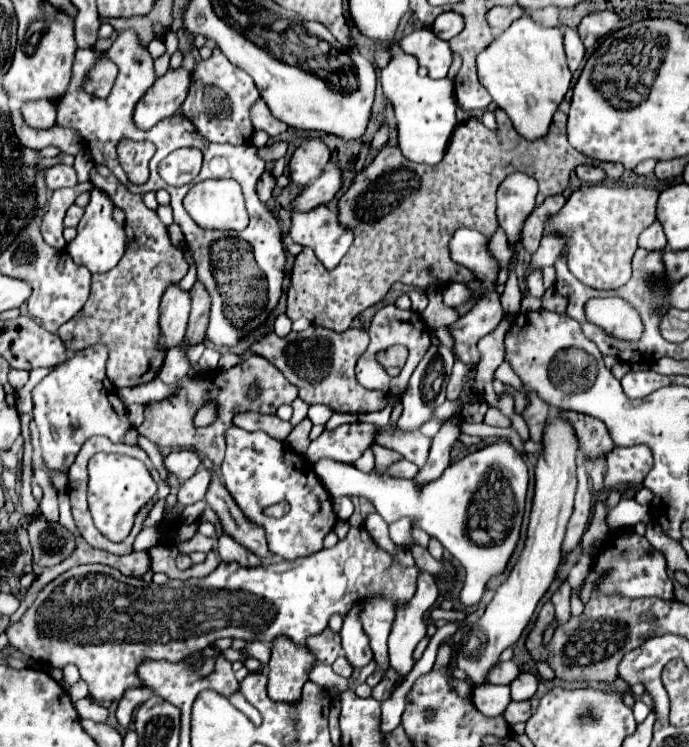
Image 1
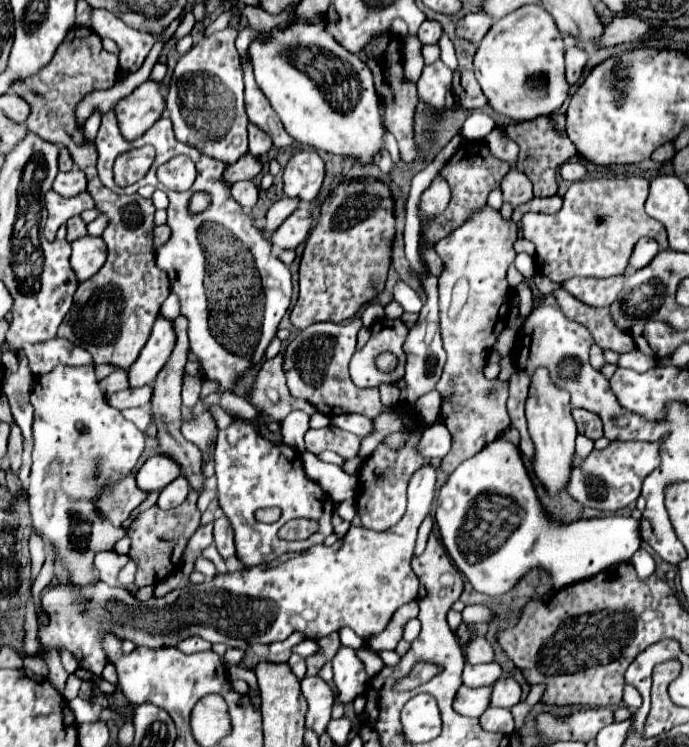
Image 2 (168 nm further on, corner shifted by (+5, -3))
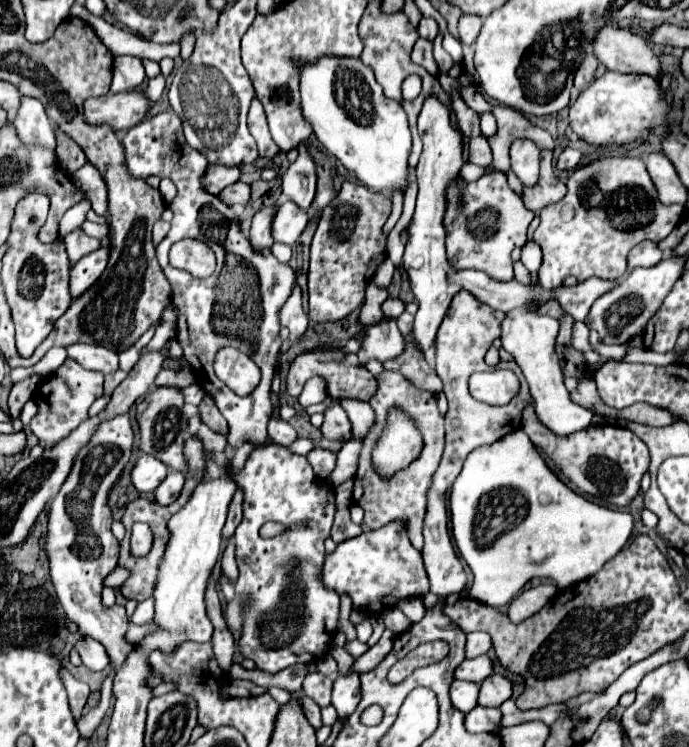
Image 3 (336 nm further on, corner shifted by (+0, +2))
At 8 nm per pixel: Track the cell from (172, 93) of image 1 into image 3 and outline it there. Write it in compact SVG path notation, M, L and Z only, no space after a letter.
M132 90L106 94L102 98L88 98L84 110L86 122L90 124L108 124L114 130L128 130L146 118L150 102L144 90Z

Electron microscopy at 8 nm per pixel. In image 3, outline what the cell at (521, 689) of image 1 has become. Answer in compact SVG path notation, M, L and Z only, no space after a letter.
M492 674L480 684L480 706L502 706L508 698L512 698L512 682L502 674Z

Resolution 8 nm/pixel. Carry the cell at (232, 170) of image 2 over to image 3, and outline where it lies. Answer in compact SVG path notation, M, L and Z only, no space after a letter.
M210 166L204 176L204 186L210 194L222 192L226 186L240 180L240 166Z

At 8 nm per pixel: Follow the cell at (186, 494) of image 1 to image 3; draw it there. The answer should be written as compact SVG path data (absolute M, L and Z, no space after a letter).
M170 472L154 492L156 502L162 506L168 506L170 502L174 502L174 498L178 498L178 494L182 492L182 486L184 486L184 474L182 472Z

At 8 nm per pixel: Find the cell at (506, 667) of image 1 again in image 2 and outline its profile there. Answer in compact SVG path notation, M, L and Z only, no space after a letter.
M495 661L481 665L465 665L463 669L463 685L467 687L493 685L499 677L501 677L501 667Z

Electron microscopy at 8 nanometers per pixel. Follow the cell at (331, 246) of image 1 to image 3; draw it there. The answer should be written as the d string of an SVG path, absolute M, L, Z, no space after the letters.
M294 202L278 204L278 214L272 224L272 236L274 242L292 246L300 238L308 224L308 214L300 210L300 206L294 206Z

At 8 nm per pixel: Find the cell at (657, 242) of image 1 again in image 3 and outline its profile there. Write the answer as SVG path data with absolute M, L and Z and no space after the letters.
M640 242L638 246L634 246L634 250L630 250L628 254L628 264L630 268L638 268L638 266L654 266L662 260L662 250L658 250L656 242Z

